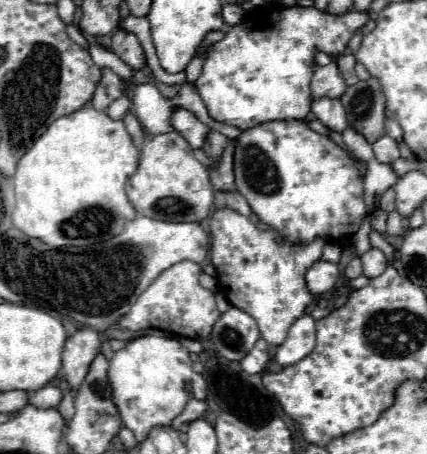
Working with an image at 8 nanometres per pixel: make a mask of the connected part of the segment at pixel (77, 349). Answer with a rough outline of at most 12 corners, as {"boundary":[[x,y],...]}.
{"boundary":[[82,327],[66,339],[62,375],[80,387],[102,347],[100,333]]}

